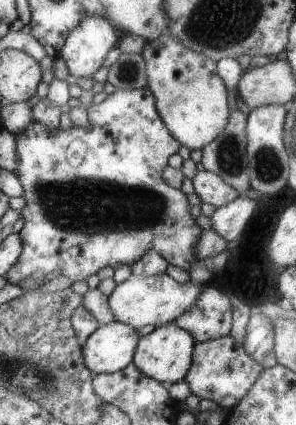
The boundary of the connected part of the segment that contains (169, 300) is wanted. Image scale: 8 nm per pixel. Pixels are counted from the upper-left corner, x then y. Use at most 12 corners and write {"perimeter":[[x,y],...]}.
{"perimeter":[[133,274],[110,293],[117,321],[171,324],[205,287]]}

